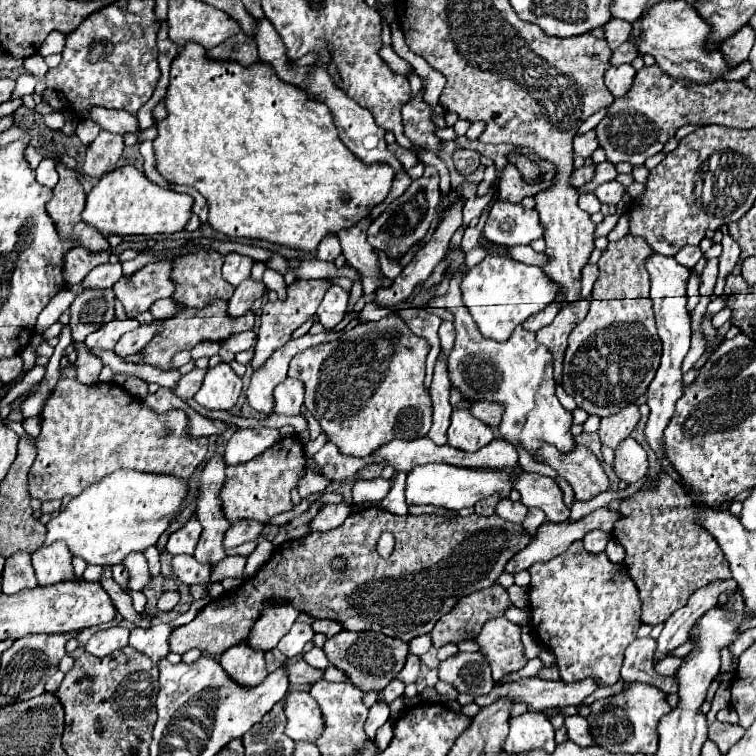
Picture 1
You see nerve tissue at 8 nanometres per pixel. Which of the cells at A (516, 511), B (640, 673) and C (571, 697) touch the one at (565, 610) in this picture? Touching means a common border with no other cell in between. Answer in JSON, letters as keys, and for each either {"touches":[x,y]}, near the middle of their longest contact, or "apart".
{"A":"apart","B":{"touches":[624,656]},"C":{"touches":[580,679]}}

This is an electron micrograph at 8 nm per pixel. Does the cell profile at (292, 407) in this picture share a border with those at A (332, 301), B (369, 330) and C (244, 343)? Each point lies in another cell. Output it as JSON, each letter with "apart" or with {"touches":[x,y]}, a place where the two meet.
{"A":"apart","B":{"touches":[304,387]},"C":"apart"}

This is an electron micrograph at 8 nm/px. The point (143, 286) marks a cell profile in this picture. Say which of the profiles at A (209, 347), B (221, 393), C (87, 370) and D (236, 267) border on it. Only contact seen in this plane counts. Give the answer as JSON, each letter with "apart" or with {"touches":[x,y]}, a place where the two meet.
{"A":"apart","B":"apart","C":"apart","D":"apart"}

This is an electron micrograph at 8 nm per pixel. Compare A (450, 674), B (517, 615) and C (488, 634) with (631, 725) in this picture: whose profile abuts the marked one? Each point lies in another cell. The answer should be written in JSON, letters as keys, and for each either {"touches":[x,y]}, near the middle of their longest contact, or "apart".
{"A":"apart","B":"apart","C":"apart"}

